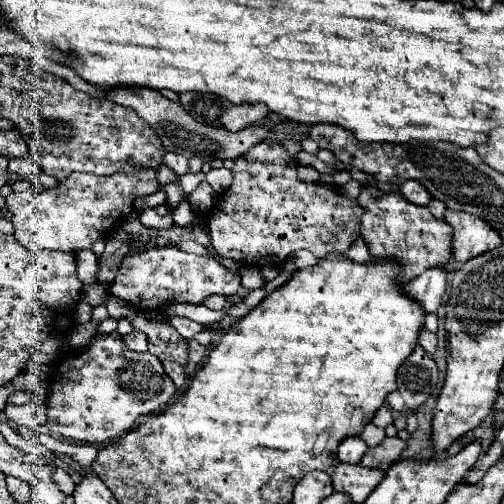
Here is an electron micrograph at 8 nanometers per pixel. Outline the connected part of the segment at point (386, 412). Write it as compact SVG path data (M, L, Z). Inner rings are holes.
M384 405L384 407L378 411L378 415L374 415L372 423L374 423L376 427L388 427L388 425L392 425L392 423L394 423L394 417L392 417L390 407Z

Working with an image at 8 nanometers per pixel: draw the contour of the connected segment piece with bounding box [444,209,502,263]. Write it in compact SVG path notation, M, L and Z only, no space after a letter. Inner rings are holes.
M446 209L444 221L452 225L454 229L454 259L456 261L468 261L482 253L488 253L496 247L500 247L502 239L500 235L480 217L468 215L464 211L450 211Z

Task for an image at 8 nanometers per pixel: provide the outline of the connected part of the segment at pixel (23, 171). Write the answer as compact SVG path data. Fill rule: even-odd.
M26 155L26 157L20 157L20 159L12 159L10 161L10 171L18 173L22 177L30 177L30 175L40 173L40 165L30 155Z

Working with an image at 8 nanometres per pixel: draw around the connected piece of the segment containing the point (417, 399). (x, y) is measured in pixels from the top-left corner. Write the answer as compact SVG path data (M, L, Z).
M416 347L400 365L396 381L396 391L386 397L388 405L398 413L416 411L428 397L434 395L438 385L438 367L422 347Z

